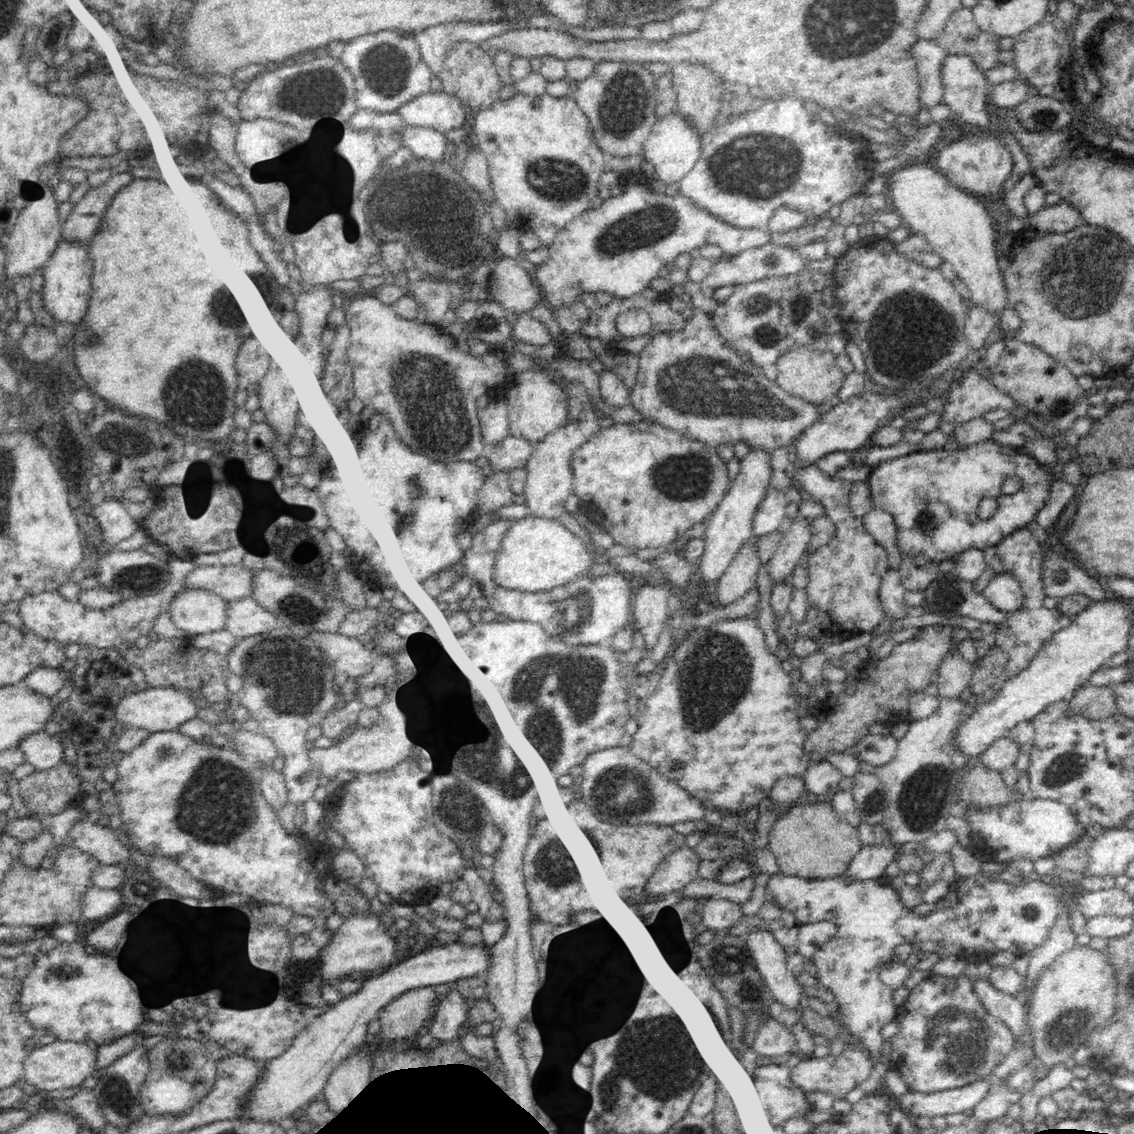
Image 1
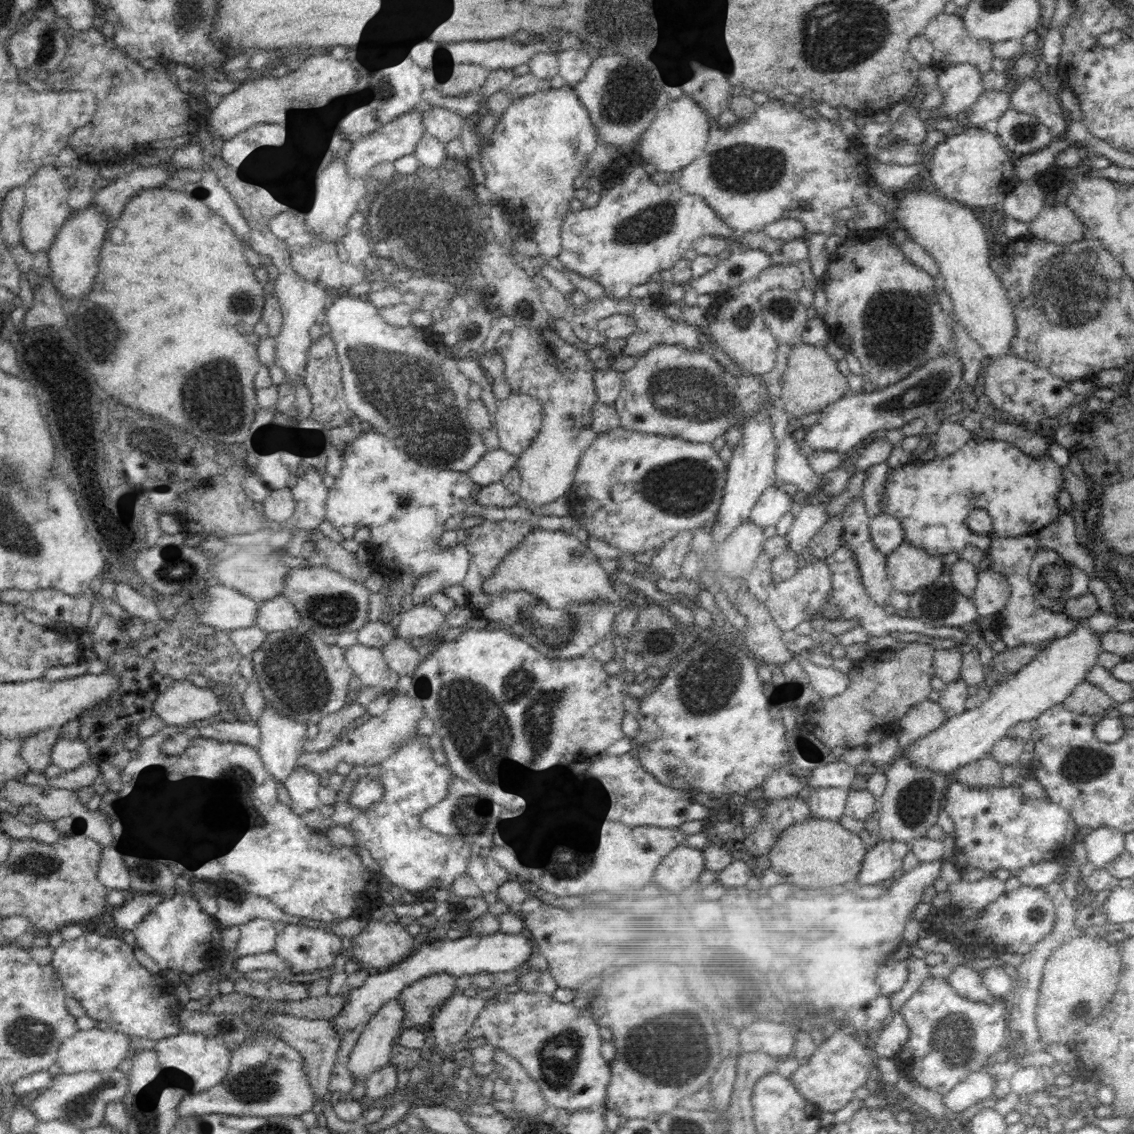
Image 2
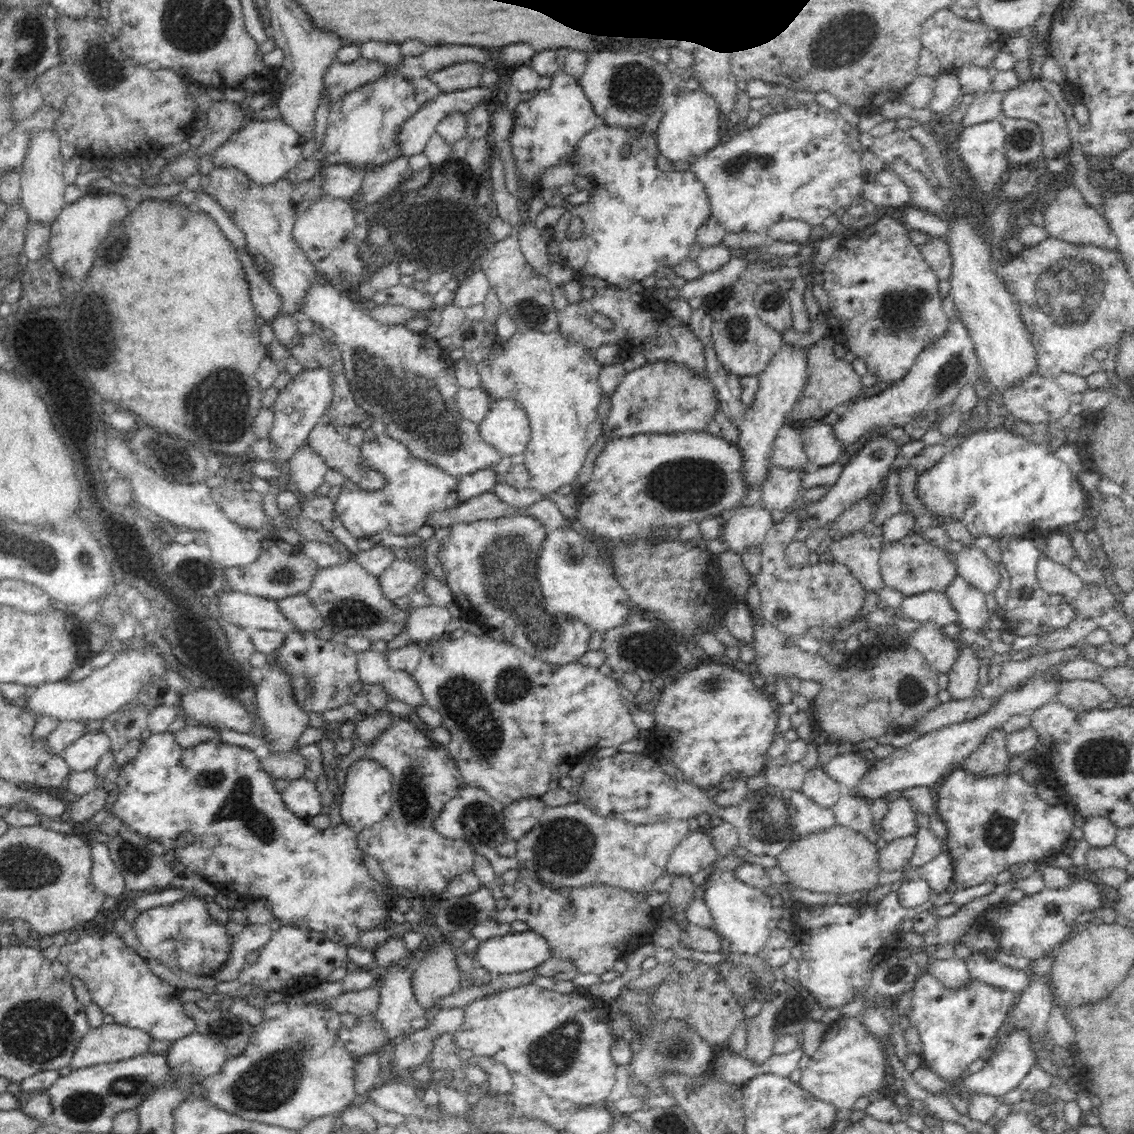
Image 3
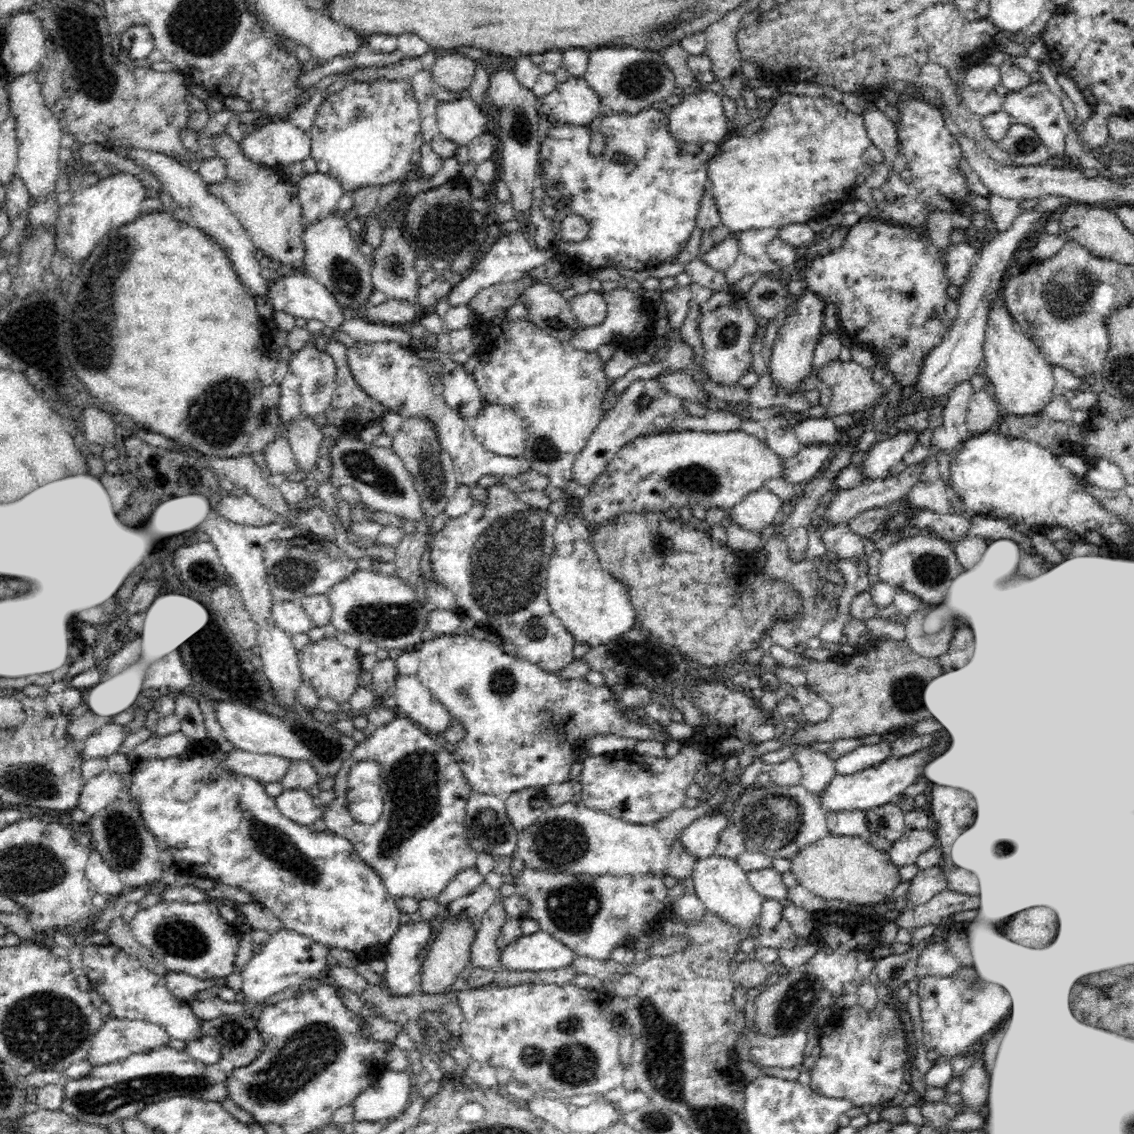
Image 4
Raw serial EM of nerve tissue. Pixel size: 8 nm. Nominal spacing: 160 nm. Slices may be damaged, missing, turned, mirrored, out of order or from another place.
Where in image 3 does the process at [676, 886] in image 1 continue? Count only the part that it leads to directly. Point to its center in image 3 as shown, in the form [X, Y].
[697, 852]

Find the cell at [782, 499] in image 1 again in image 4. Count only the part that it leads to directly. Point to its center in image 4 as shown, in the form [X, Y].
[810, 460]

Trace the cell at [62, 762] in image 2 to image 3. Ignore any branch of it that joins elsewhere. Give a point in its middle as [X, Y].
[84, 756]

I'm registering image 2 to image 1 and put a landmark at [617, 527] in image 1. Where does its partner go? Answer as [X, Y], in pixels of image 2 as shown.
[608, 532]

